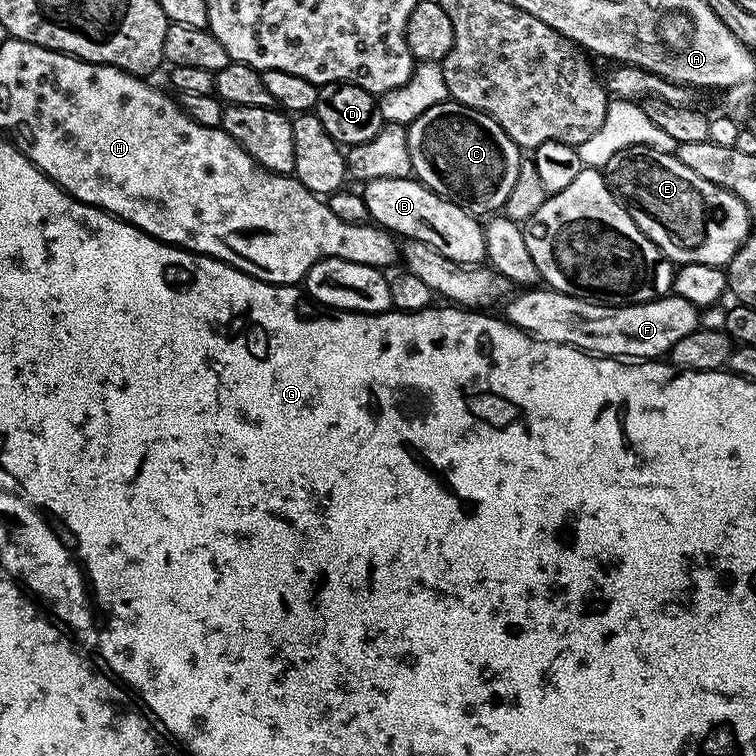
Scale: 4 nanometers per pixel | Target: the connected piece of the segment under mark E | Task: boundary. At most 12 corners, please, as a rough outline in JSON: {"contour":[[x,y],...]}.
{"contour":[[618,150],[602,169],[673,265],[727,266],[747,206],[671,152]]}

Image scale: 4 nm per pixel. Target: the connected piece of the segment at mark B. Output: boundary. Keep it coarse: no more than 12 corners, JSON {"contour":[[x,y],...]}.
{"contour":[[415,178],[363,185],[369,217],[453,262],[486,257],[484,224]]}

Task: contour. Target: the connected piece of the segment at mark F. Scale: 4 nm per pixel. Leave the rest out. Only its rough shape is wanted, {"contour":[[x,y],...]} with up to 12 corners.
{"contour":[[517,291],[506,319],[538,340],[660,358],[701,327],[675,294],[615,305]]}

